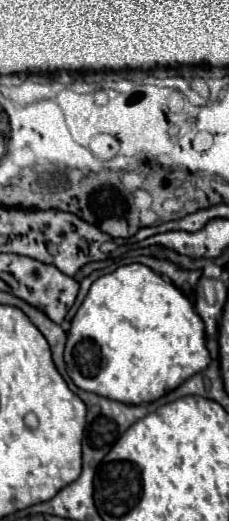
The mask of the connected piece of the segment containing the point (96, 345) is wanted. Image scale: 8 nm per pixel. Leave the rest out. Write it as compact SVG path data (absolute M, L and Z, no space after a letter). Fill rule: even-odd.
M129 264L101 276L91 284L85 302L71 322L65 346L65 362L67 374L77 388L123 404L141 404L161 398L189 376L203 372L211 358L205 348L205 326L193 304L171 282L165 282L151 268L143 264Z

